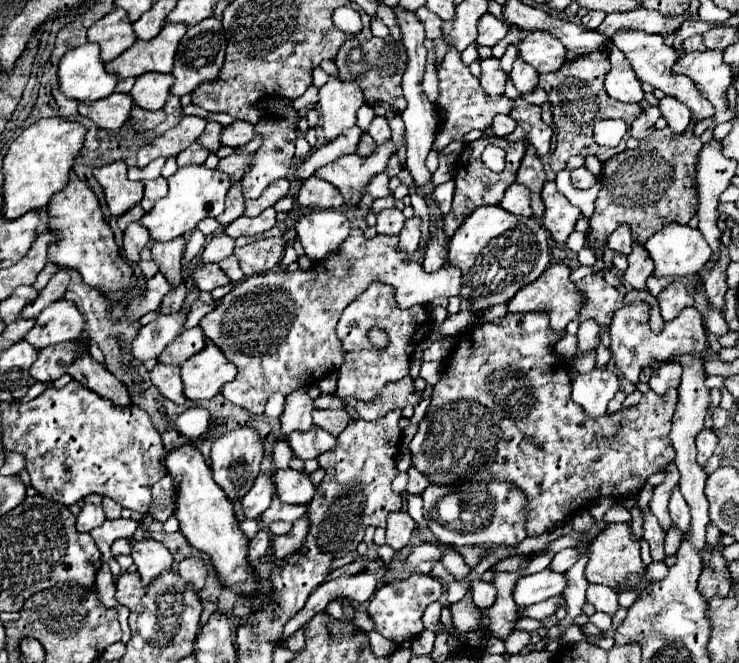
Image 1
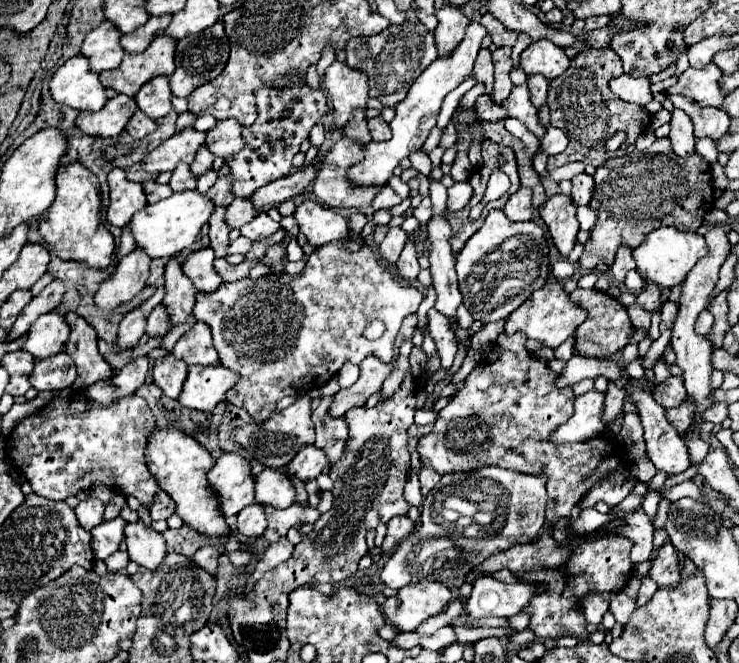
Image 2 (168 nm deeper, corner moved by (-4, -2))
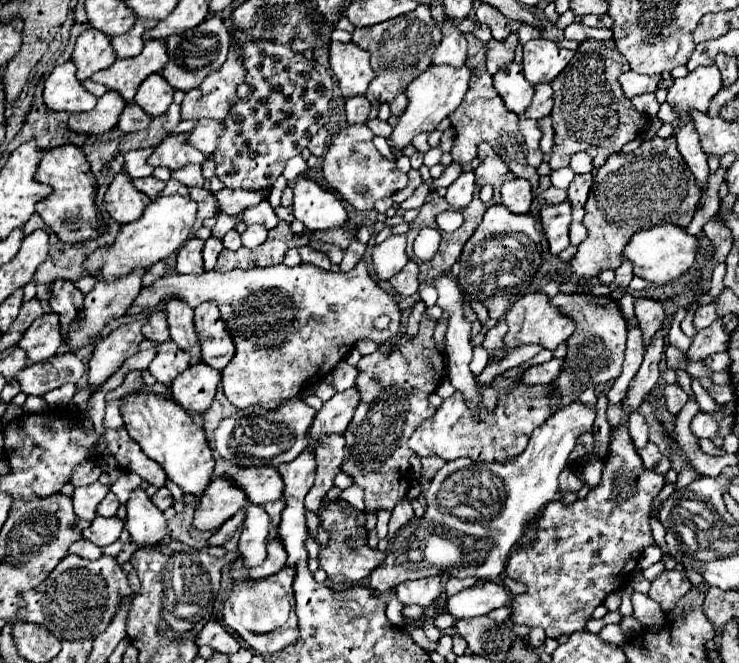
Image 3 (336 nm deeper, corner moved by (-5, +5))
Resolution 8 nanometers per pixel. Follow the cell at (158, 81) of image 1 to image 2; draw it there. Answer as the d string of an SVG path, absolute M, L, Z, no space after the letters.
M153 77L147 81L139 93L135 95L135 101L143 113L147 113L151 119L165 117L171 111L171 89L167 77Z

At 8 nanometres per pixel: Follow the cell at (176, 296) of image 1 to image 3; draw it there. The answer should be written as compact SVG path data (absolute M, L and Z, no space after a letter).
M154 312L148 318L148 322L142 326L142 334L144 334L144 338L148 338L152 342L166 342L170 338L168 324L166 324L166 314L164 312Z

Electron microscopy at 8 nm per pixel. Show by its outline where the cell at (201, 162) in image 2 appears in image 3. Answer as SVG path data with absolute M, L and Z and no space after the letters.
M184 166L184 170L172 172L172 178L176 178L178 182L182 182L182 184L188 186L188 188L192 188L192 186L202 188L202 184L204 184L202 168L200 168L200 166Z

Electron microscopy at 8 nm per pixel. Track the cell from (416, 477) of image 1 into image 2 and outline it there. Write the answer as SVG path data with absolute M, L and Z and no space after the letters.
M423 467L421 471L419 471L419 481L421 481L421 493L423 495L427 495L435 485L437 485L437 481L441 479L441 475L439 473L435 473L433 469L427 469L427 467Z

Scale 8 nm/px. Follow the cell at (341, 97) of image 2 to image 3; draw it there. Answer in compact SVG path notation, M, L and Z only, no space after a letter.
M354 42L330 44L330 66L338 78L338 86L344 98L366 94L370 80L376 76L370 66L370 54L358 48Z

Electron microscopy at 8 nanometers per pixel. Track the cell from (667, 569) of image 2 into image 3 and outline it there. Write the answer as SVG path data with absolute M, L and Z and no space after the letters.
M662 572L650 586L648 596L662 606L664 612L674 610L674 606L688 594L692 588L686 572Z

